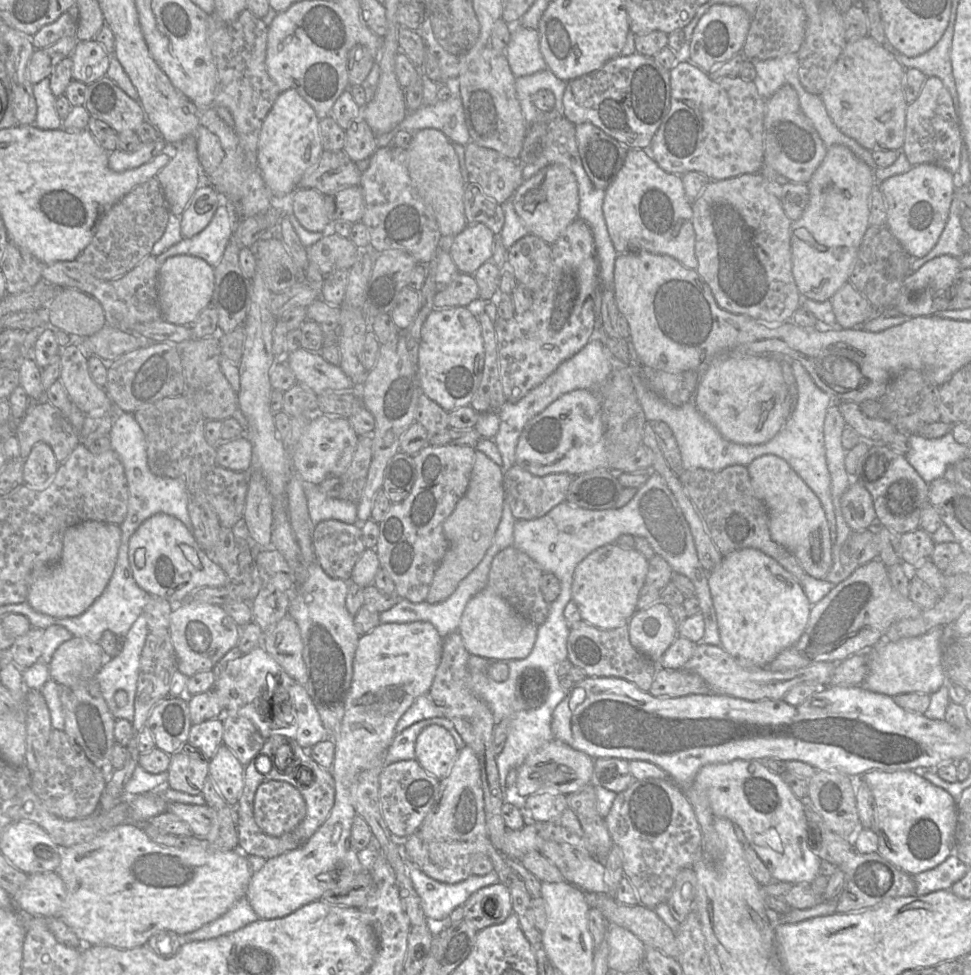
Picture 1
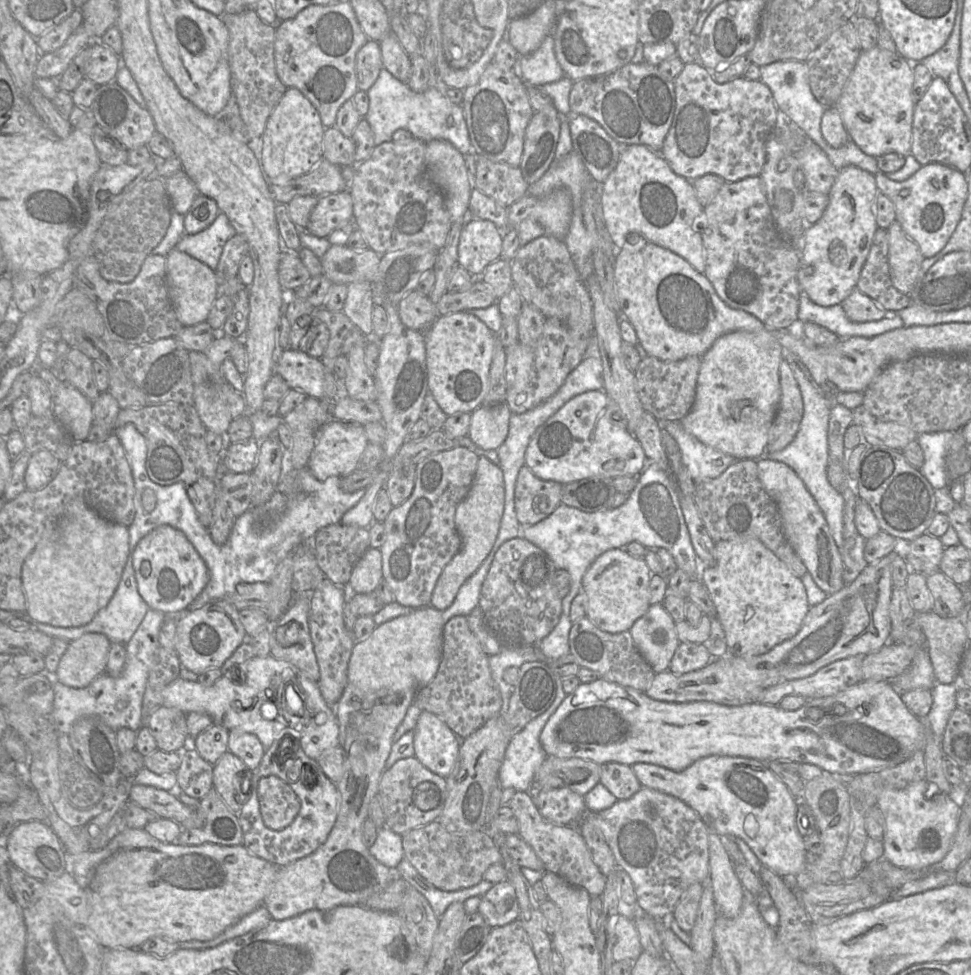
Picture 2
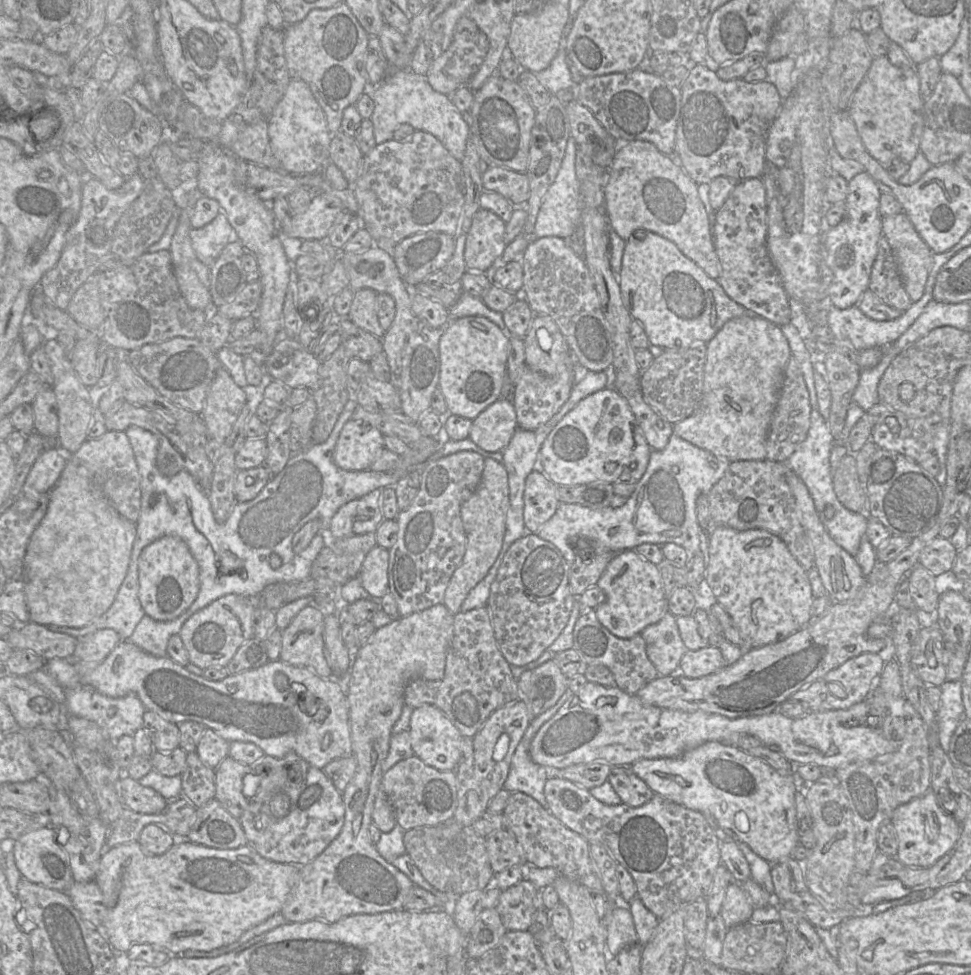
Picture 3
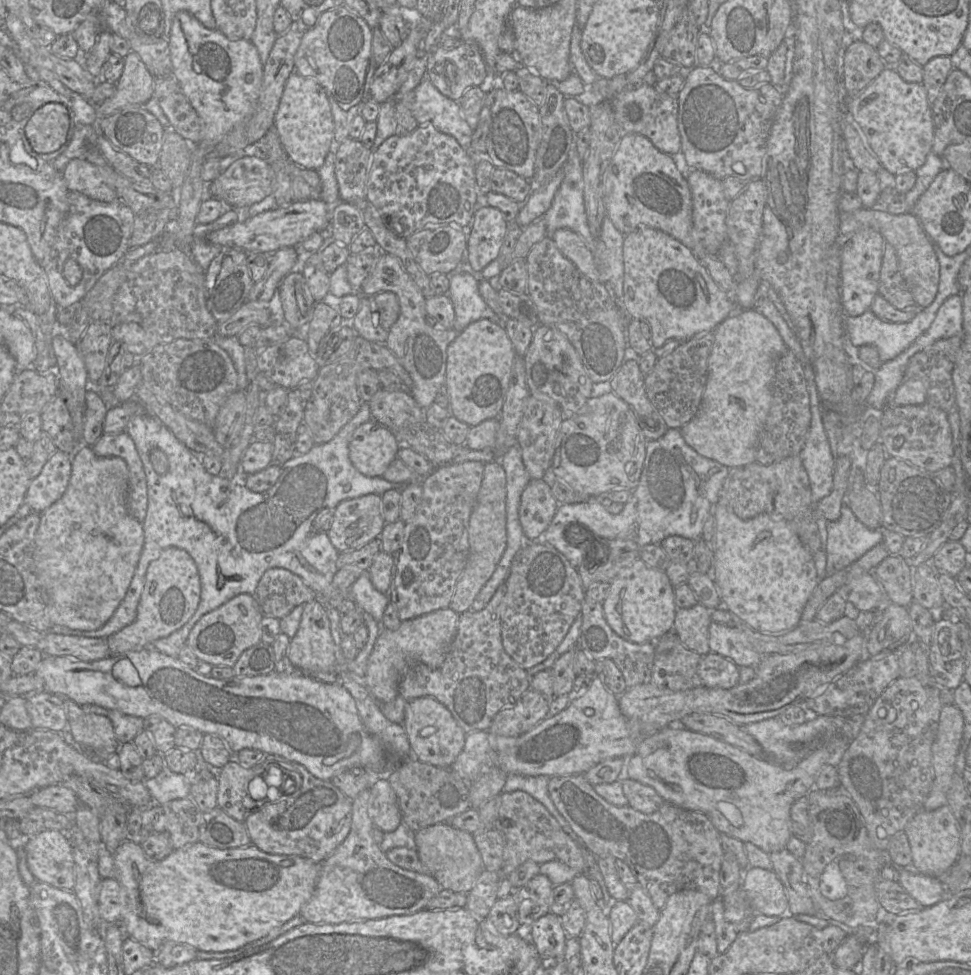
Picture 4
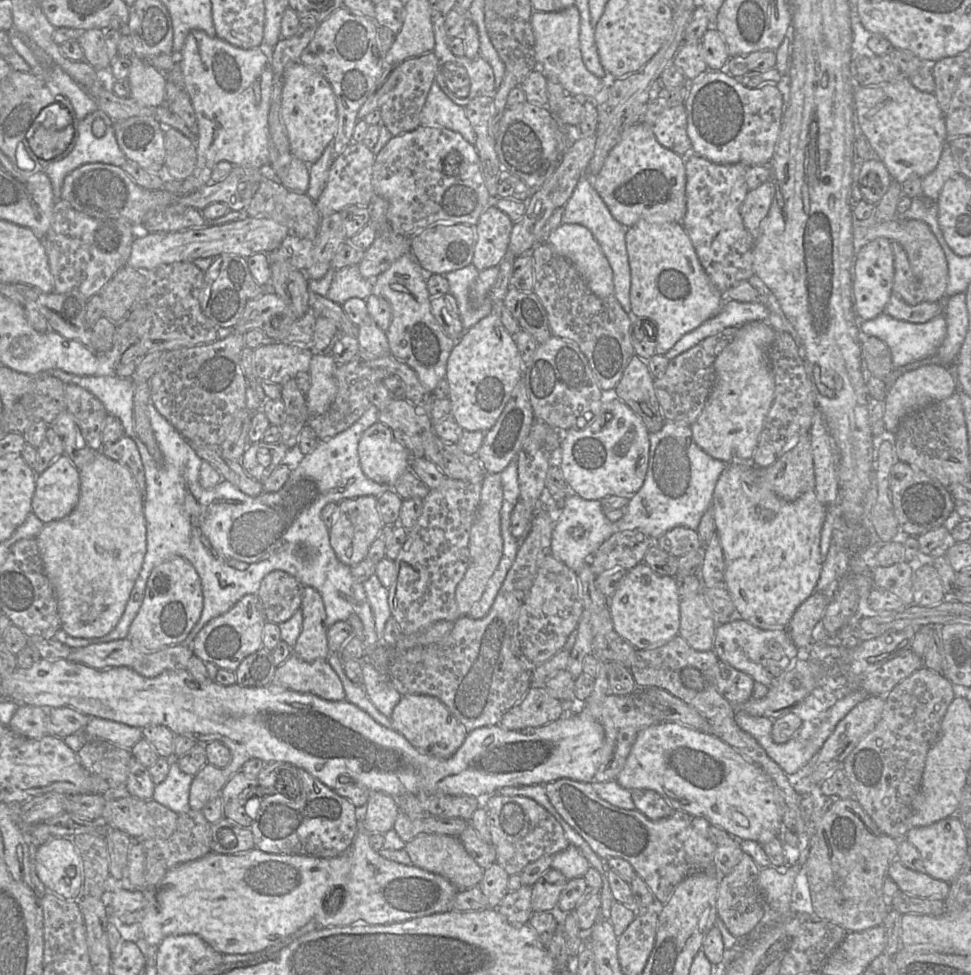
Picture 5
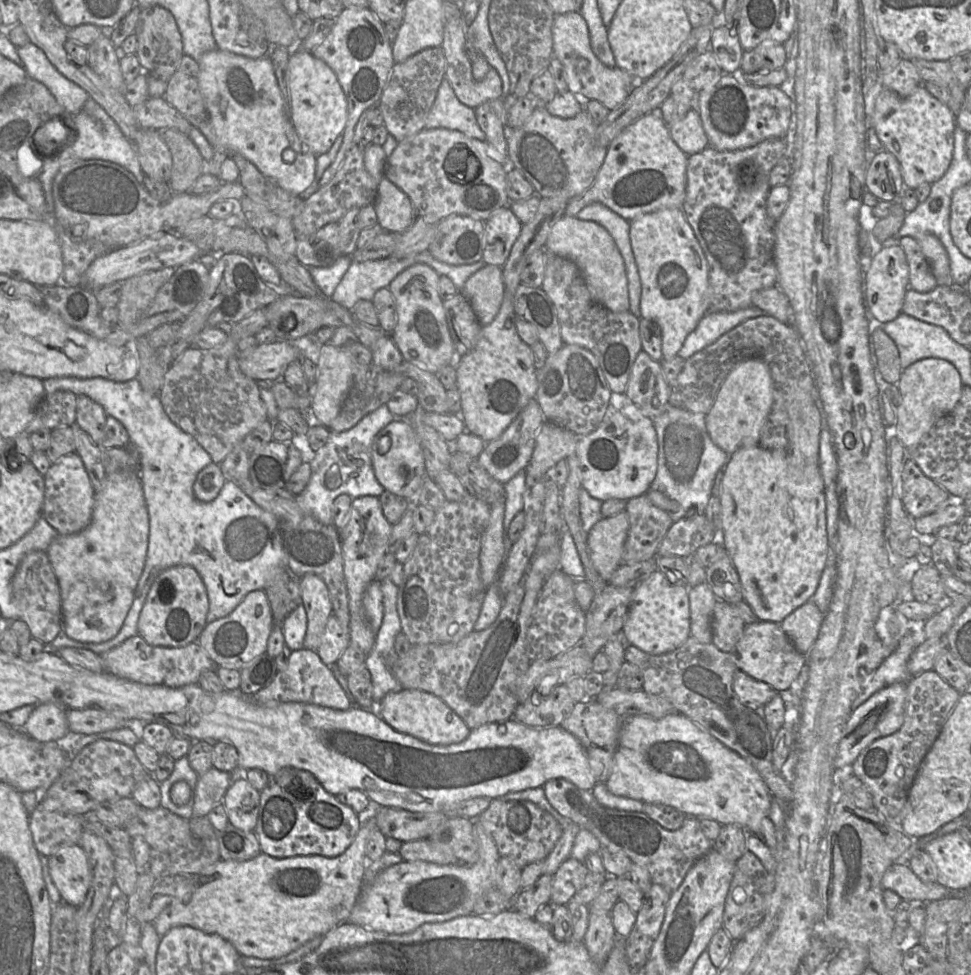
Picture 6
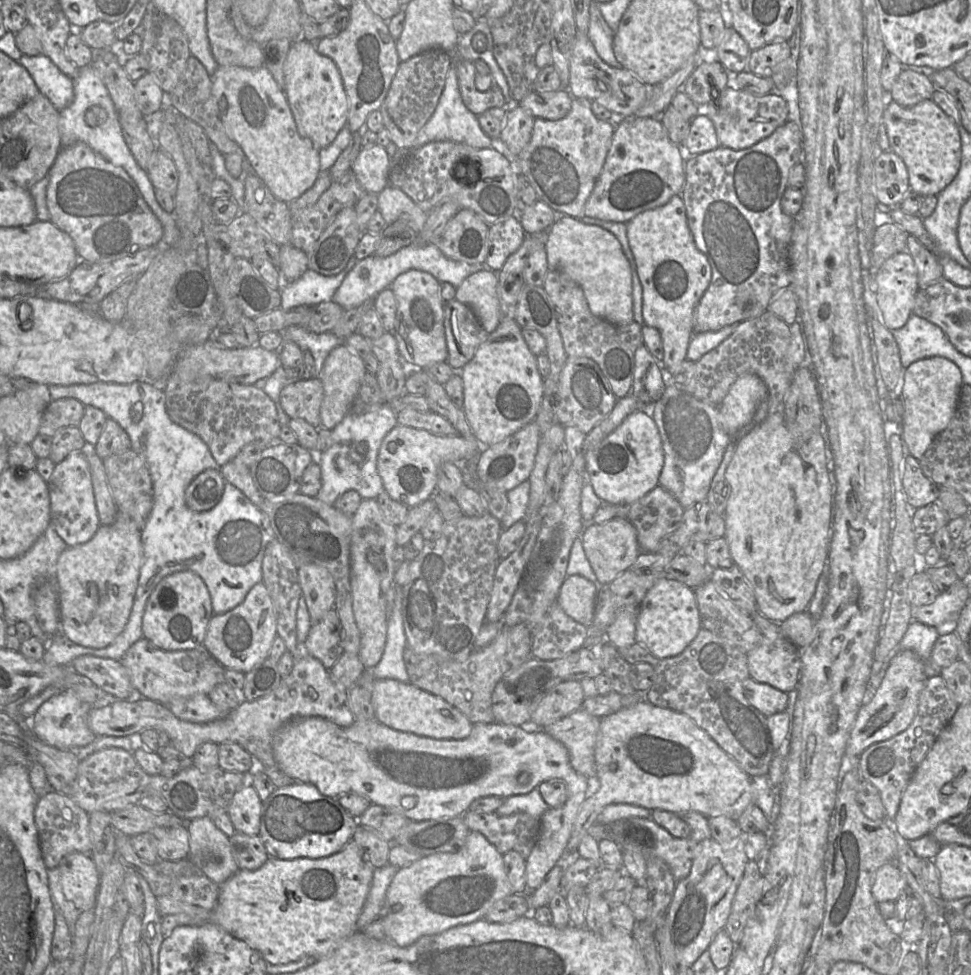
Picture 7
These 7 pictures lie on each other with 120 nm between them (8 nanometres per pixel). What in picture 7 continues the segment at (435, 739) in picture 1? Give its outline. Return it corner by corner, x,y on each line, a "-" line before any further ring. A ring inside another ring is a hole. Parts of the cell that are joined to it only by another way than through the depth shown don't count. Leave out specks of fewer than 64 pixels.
375,679
372,691
375,718
382,724
403,732
434,739
465,739
473,723
457,708
440,696
422,690
410,682
395,679

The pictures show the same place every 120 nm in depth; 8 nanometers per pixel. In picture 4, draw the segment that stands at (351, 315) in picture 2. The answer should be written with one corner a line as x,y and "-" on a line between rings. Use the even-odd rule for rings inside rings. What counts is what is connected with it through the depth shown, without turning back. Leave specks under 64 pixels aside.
361,295
358,311
350,321
356,335
366,340
385,343
388,331
379,325
379,314
372,303
372,297

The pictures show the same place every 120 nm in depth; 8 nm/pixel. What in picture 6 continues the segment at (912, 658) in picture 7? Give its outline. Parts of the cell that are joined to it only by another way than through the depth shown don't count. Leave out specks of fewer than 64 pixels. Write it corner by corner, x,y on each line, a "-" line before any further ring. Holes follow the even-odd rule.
896,683
877,691
852,711
838,746
834,760
835,769
852,765
861,751
873,741
898,731
904,721
905,699
906,683

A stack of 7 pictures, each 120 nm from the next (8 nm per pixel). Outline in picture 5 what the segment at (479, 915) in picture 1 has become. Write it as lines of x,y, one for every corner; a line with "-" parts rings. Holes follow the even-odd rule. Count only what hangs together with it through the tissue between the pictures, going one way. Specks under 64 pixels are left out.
548,869
531,888
533,912
557,910
560,894
568,881
560,871

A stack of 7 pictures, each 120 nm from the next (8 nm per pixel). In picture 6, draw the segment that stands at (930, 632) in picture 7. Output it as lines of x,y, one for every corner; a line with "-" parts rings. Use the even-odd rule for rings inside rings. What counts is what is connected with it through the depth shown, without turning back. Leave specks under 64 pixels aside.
908,632
897,642
893,652
863,683
858,696
852,703
852,711
863,704
877,691
896,684
907,683
913,677
907,670
907,662
917,645
913,635

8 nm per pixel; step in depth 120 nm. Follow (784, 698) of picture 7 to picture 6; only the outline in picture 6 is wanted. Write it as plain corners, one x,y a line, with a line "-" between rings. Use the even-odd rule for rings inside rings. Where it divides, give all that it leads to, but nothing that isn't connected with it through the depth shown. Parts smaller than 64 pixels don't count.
740,669
734,674
733,690
743,705
761,712
764,706
779,694
769,684
755,680

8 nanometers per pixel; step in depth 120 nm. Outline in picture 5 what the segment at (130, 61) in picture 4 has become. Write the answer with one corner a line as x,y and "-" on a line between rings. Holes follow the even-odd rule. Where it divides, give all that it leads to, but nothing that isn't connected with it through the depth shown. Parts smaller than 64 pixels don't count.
134,54
127,58
131,60
127,77
130,98
149,108
165,105
165,85
167,82
165,74

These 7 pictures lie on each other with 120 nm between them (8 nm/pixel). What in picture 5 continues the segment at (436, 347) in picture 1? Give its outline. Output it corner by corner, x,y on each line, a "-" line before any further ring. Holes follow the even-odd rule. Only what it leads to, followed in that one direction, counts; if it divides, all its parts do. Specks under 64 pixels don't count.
491,310
488,316
464,331
456,340
447,361
445,378
450,387
452,417
459,426
466,431
489,431
500,417
516,384
524,379
524,362
520,352
513,336
505,329
496,312

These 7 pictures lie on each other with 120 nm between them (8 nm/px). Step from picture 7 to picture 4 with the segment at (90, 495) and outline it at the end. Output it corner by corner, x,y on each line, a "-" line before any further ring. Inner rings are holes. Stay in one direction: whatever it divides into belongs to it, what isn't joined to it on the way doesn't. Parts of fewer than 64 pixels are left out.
56,450
43,466
40,474
31,480
25,495
32,512
41,514
67,489
72,471
72,455

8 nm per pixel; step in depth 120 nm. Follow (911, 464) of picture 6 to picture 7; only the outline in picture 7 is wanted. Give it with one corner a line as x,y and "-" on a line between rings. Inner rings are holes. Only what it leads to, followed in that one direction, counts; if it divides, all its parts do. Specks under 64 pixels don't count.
912,455
904,460
902,484
907,503
912,509
938,501
939,486
924,475
919,460

